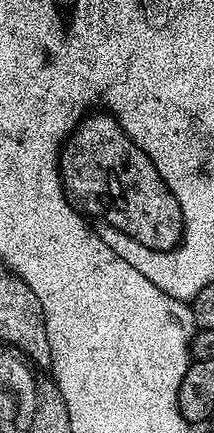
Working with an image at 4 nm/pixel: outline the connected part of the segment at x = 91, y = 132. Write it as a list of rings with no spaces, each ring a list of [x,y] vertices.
[[[92,111],[71,131],[59,153],[59,177],[63,179],[63,191],[67,199],[80,213],[109,222],[109,226],[117,226],[121,234],[129,234],[129,238],[141,242],[141,246],[149,246],[149,250],[164,252],[178,246],[183,236],[183,215],[177,198],[173,198],[169,186],[165,186],[157,166],[153,166],[143,149],[128,138],[110,112]]]

